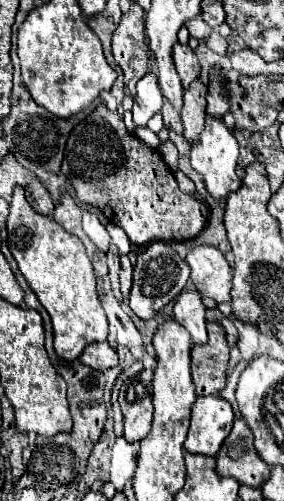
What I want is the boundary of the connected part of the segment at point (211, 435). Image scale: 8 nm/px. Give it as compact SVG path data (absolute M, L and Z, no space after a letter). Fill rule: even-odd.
M199 396L191 408L191 426L185 450L215 456L233 426L233 408L219 396Z

